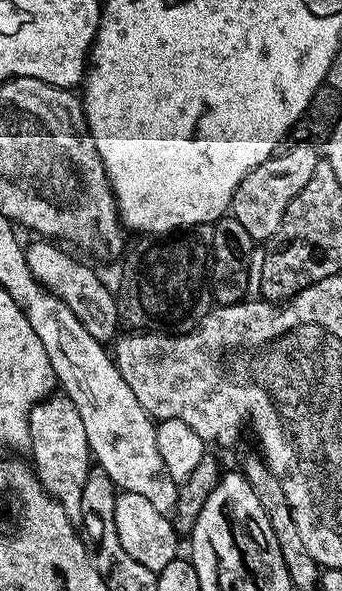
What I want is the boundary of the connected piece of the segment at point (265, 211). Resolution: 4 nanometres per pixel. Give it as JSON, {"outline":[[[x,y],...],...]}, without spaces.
{"outline":[[[301,144],[305,145],[297,145],[286,153],[278,152],[259,167],[252,169],[235,191],[231,206],[232,220],[238,221],[243,231],[247,231],[247,235],[253,237],[254,242],[268,242],[269,238],[275,235],[275,231],[279,231],[291,199],[295,199],[295,195],[299,195],[299,191],[307,187],[311,171],[315,171],[315,167],[319,164],[316,151],[309,146],[312,144]]]}

